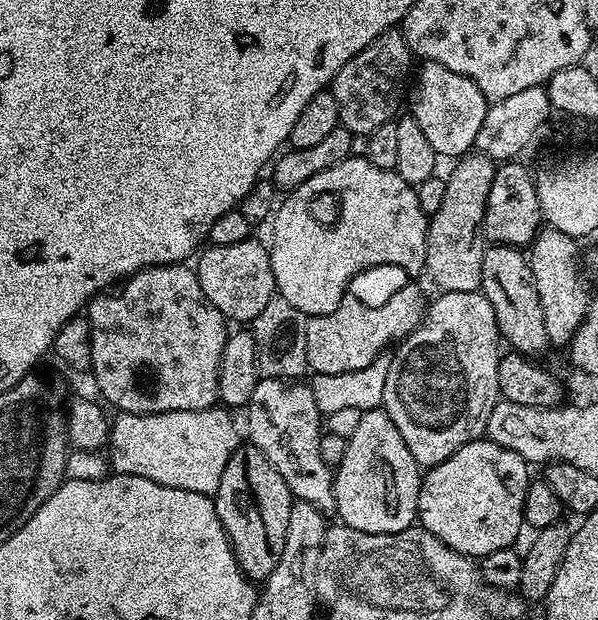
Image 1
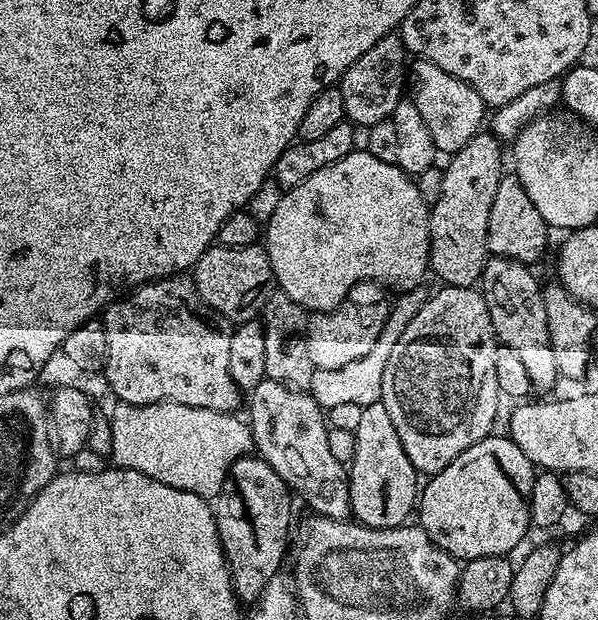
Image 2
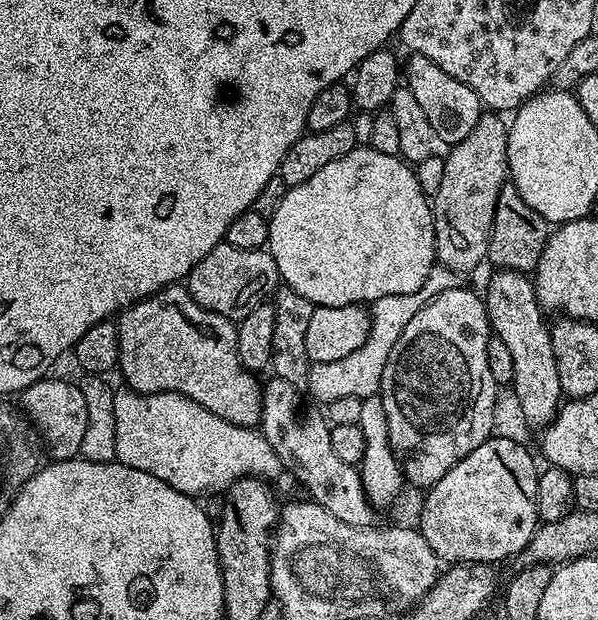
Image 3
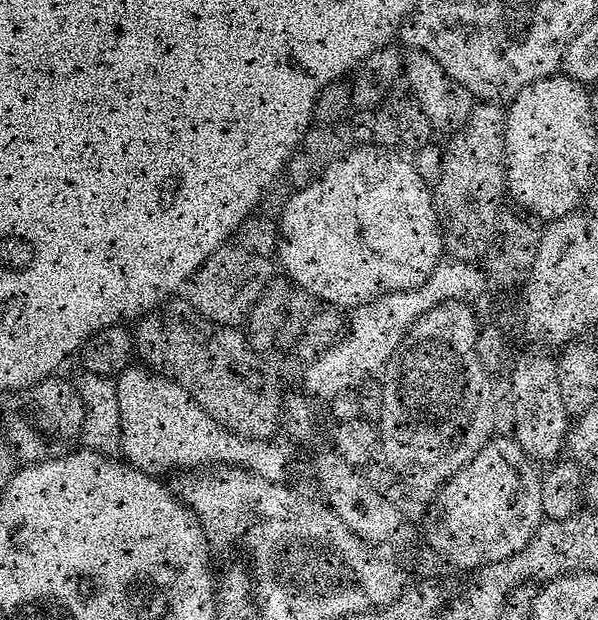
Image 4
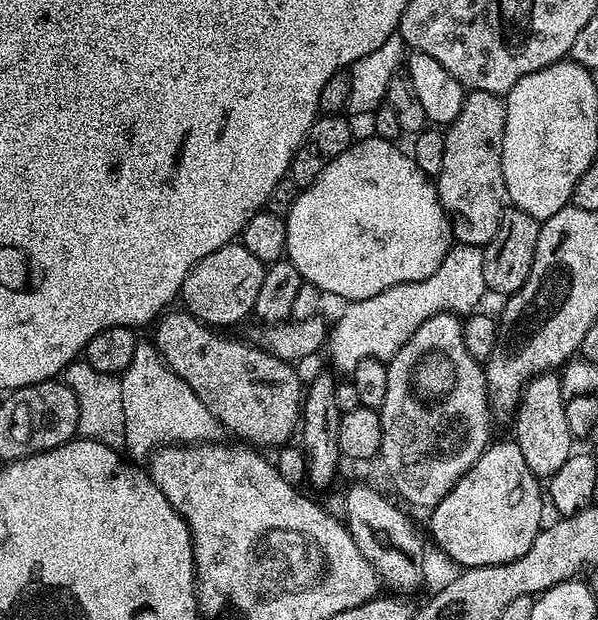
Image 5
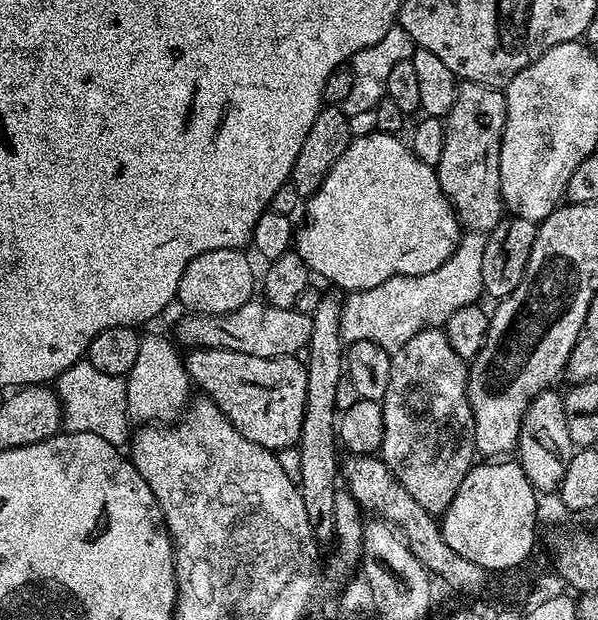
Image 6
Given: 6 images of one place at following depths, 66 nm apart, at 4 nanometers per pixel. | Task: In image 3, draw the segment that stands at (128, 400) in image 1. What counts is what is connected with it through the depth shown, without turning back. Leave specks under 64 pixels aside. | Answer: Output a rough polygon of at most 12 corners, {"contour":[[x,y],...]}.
{"contour":[[169,286],[119,313],[123,383],[245,430],[236,324]]}

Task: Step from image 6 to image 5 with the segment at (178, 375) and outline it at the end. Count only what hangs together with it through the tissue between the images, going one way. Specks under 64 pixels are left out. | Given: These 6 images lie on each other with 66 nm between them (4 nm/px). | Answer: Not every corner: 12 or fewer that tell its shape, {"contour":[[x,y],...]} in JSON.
{"contour":[[151,343],[118,379],[124,448],[221,439],[220,423]]}

